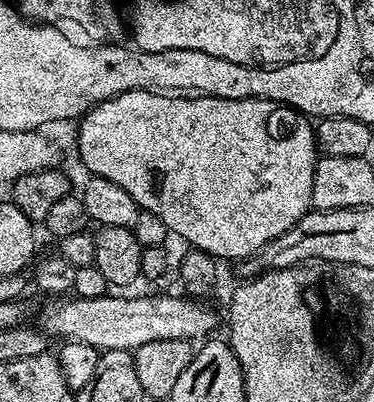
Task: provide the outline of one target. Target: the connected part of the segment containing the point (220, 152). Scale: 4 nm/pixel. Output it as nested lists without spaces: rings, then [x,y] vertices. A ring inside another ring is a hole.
[[[135,88],[132,92],[122,92],[108,100],[103,100],[88,112],[83,113],[79,124],[79,156],[83,159],[86,170],[92,176],[109,178],[109,182],[117,182],[121,190],[125,190],[133,202],[139,204],[144,212],[157,214],[161,222],[165,222],[168,233],[180,236],[185,245],[192,249],[207,252],[209,256],[223,260],[242,262],[252,256],[261,246],[273,242],[285,230],[289,230],[311,208],[313,194],[313,170],[317,159],[315,129],[312,121],[295,108],[280,104],[277,100],[258,100],[255,96],[230,100],[220,96],[206,94],[168,94],[163,90]]]

